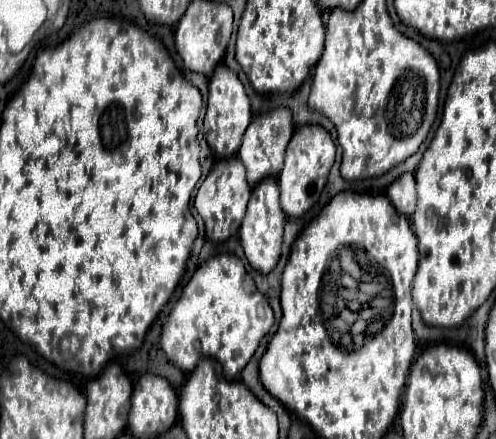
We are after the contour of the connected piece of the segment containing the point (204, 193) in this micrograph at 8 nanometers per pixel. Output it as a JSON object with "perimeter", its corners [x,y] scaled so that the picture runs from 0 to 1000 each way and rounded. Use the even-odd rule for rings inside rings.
{"perimeter":[[[476,355],[456,360],[456,364],[440,364],[431,374],[427,392],[407,415],[407,424],[395,442],[395,456],[391,456],[399,487],[411,497],[419,547],[452,551],[484,524],[488,497],[496,487],[496,465],[504,456],[504,437],[508,437],[508,428],[496,415],[496,383],[488,378],[488,369]]]}

